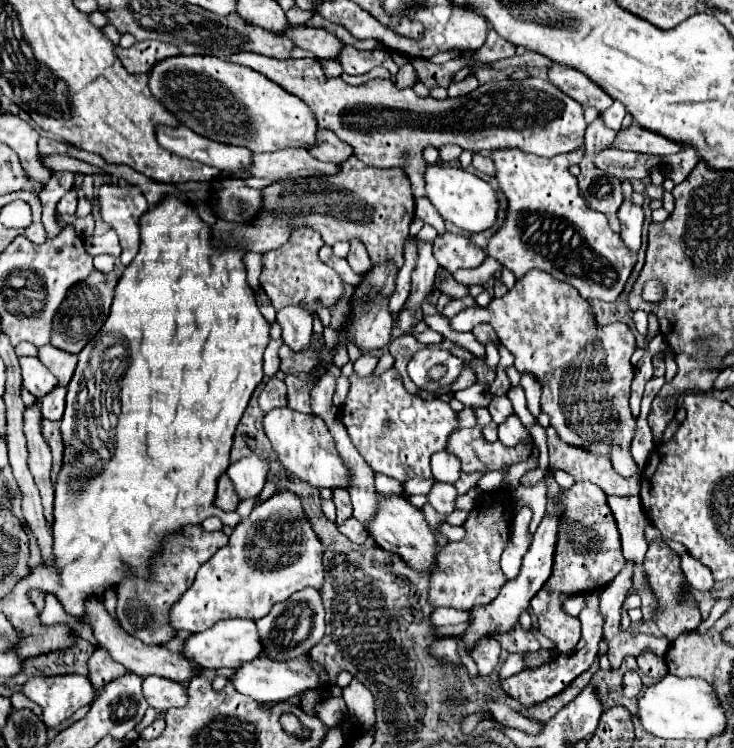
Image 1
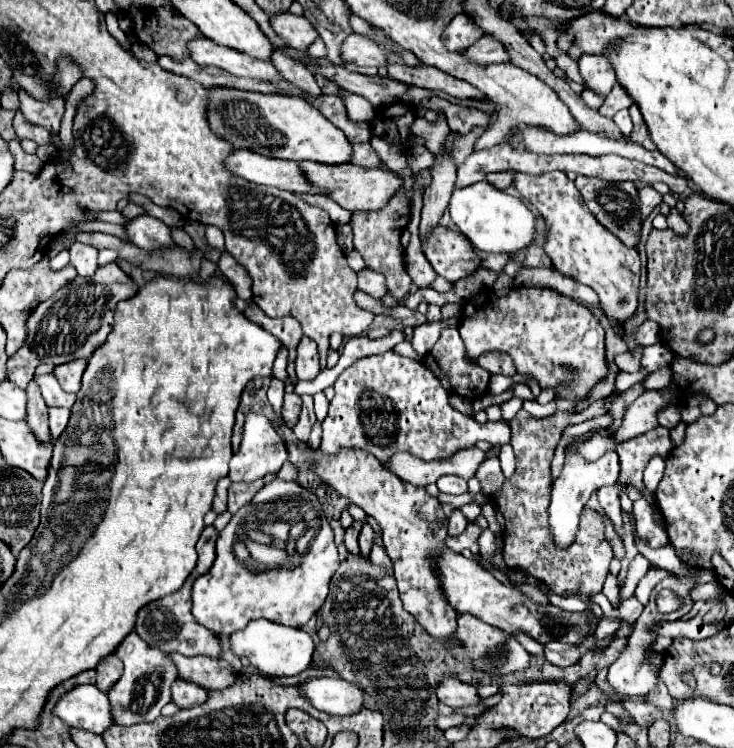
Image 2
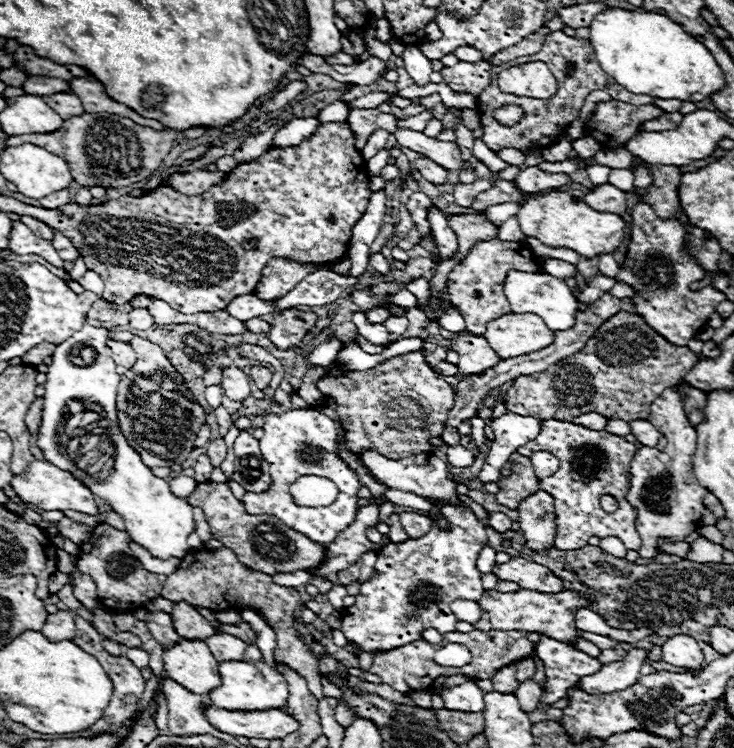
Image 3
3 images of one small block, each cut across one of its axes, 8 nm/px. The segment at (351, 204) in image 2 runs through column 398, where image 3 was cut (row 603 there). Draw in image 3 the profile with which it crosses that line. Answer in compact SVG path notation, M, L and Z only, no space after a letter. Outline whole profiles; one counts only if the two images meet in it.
M176 602L174 612L172 612L172 622L176 632L182 638L200 638L206 640L214 634L214 626L210 620L200 616L188 602Z

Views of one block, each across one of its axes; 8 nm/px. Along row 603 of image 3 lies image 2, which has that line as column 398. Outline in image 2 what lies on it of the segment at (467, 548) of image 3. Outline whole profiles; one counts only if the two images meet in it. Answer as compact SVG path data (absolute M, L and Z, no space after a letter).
M386 352L380 356L366 356L346 368L334 382L336 396L330 402L326 420L322 422L322 444L320 448L326 454L336 454L336 448L362 448L372 452L380 462L390 460L396 452L410 452L422 460L442 460L458 450L474 448L478 440L488 440L490 444L510 442L510 426L506 420L480 424L472 416L464 416L448 404L448 392L436 380L436 376L424 368L422 362L412 358Z

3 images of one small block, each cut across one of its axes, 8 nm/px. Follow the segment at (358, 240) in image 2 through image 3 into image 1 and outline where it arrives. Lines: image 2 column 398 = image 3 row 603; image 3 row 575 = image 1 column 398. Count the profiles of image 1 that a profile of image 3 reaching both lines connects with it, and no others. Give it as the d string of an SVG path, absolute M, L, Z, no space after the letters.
M350 156L340 164L336 176L310 176L304 180L278 180L262 190L262 208L256 220L248 224L218 222L212 226L216 240L228 244L244 244L250 252L268 252L288 242L292 228L312 228L322 234L324 244L332 246L340 240L360 238L374 264L394 260L402 266L402 246L408 238L410 222L414 220L414 196L408 176L398 170L380 170L362 164Z

